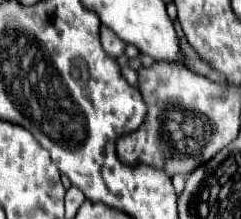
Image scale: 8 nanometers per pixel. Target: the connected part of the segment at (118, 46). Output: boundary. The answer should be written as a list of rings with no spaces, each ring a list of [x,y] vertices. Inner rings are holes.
[[[102,26],[100,36],[102,36],[102,46],[104,46],[104,50],[106,50],[108,56],[118,58],[120,54],[124,54],[124,48],[126,48],[128,44],[126,44],[124,40],[116,38],[116,34],[112,34],[112,30],[108,30],[106,26]]]

